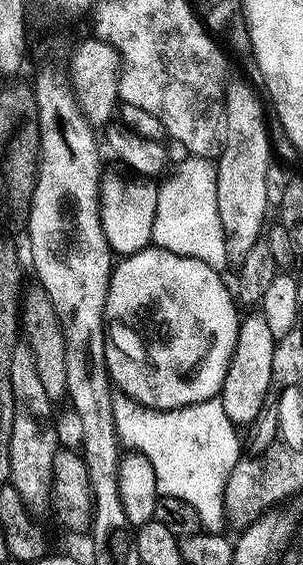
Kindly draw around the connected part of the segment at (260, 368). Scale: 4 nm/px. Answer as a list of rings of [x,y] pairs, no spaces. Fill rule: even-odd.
[[[255,310],[248,316],[246,313],[240,319],[239,333],[231,354],[231,361],[227,366],[221,393],[225,414],[229,414],[229,418],[234,420],[236,425],[246,425],[255,420],[257,414],[263,410],[263,404],[267,400],[267,391],[271,388],[276,343],[275,336],[269,331],[269,324],[265,322],[262,311]]]

